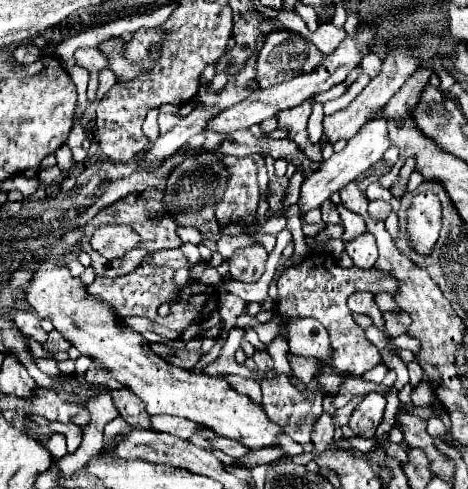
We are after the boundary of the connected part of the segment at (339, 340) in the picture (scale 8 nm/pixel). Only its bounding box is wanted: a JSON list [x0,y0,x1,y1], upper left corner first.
[277,253,397,395]

